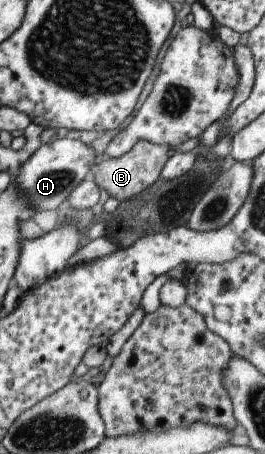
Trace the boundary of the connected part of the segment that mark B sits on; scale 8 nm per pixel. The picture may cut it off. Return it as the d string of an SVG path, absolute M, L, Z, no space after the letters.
M136 141L127 153L117 157L102 158L101 162L96 166L96 173L92 180L110 198L116 198L119 201L128 200L135 197L159 178L160 171L164 163L169 159L171 151L172 149L166 145L157 145L148 141Z

